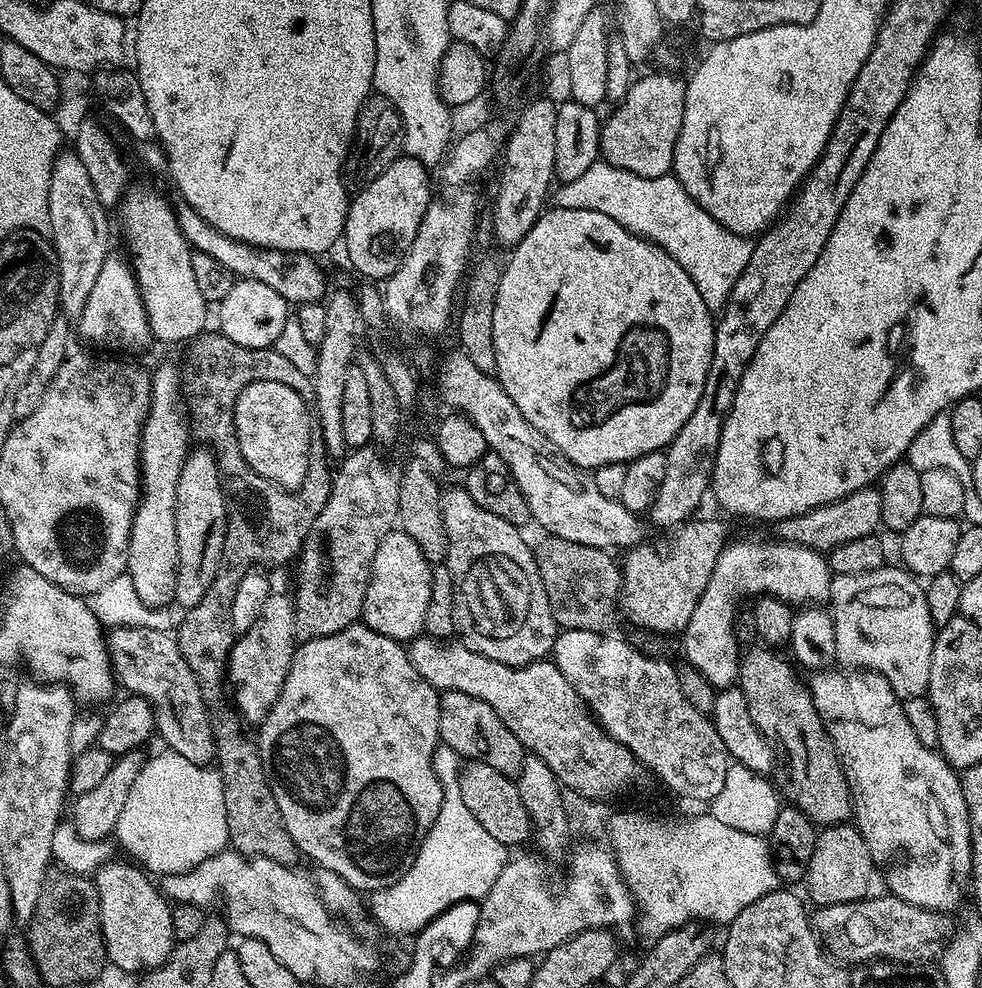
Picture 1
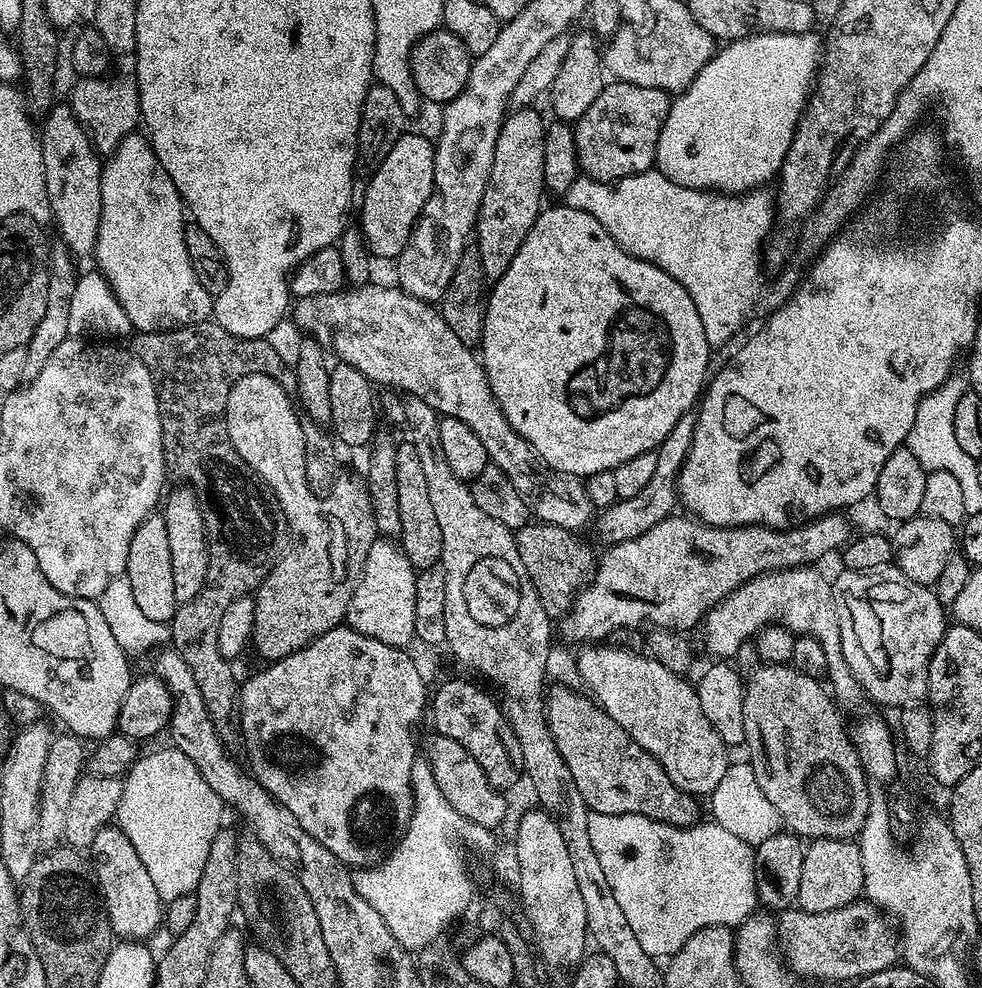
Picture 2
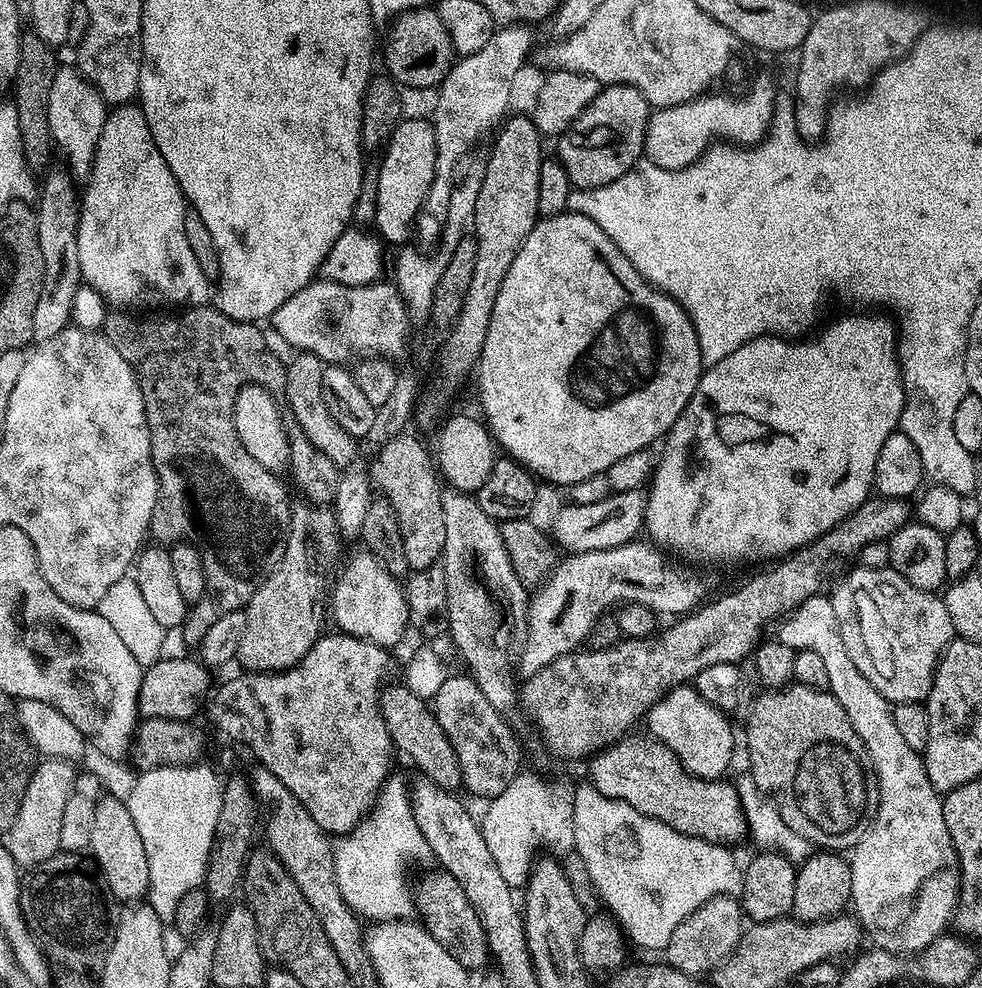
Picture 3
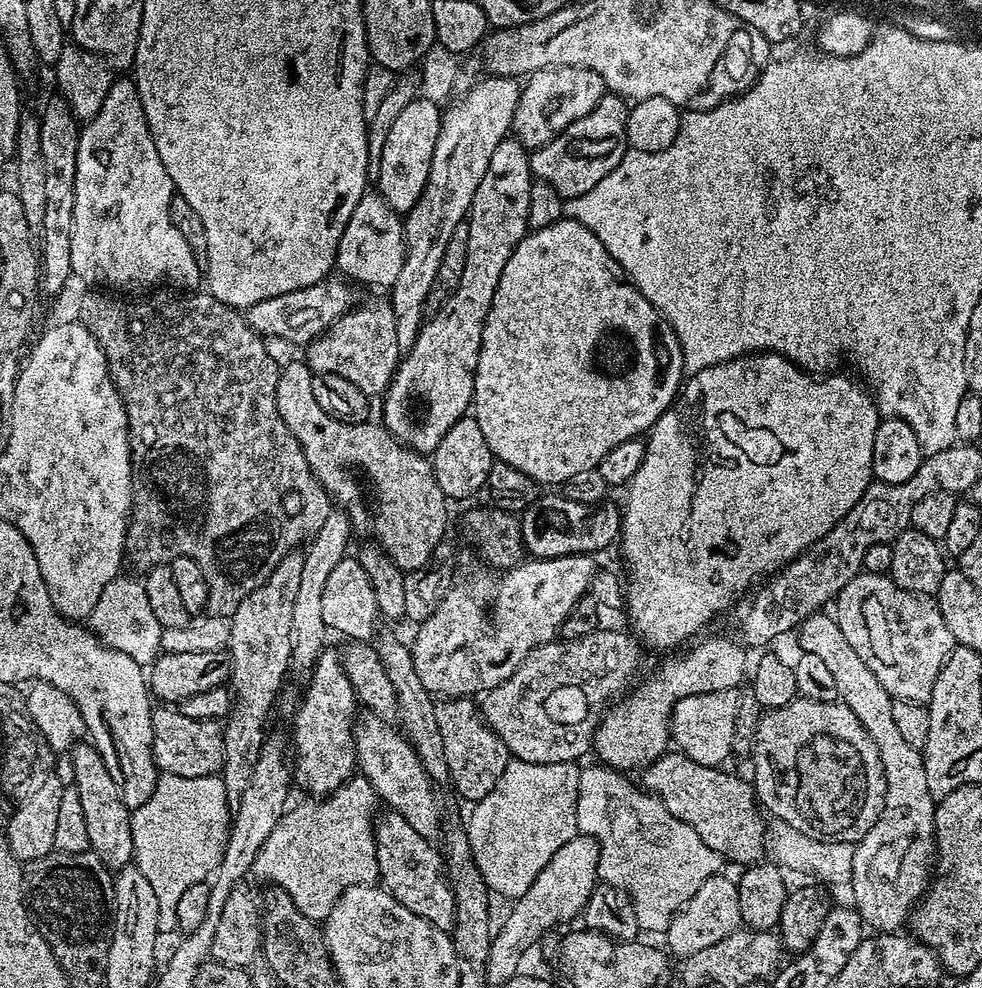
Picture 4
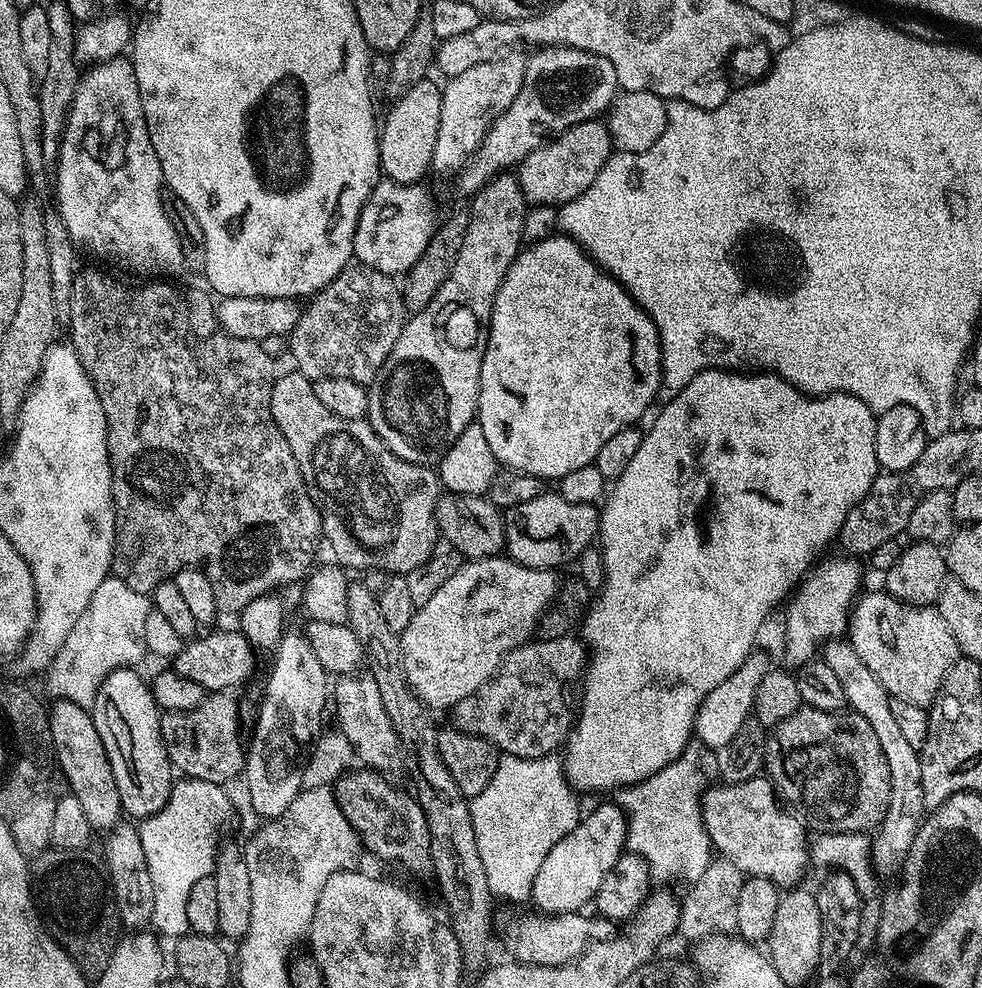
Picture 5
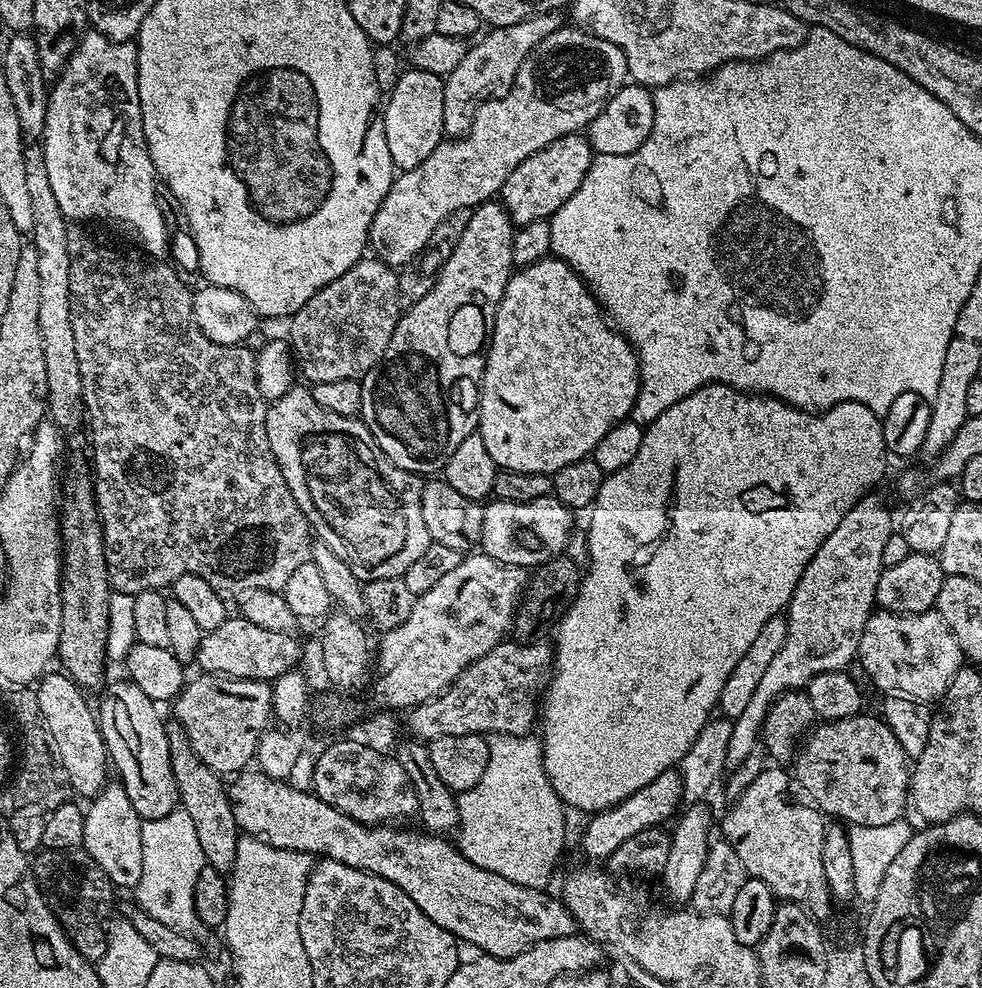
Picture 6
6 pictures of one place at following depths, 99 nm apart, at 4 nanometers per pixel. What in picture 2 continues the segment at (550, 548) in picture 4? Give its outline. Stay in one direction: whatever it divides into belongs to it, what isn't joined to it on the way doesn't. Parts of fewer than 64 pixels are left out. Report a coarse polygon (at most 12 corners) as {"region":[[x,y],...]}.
{"region":[[695,413],[657,448],[642,494],[595,517],[604,546],[646,534],[675,511]]}

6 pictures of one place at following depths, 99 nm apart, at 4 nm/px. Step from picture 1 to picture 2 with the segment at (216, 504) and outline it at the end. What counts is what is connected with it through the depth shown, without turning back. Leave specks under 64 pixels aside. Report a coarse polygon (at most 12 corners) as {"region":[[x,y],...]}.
{"region":[[176,486],[163,501],[174,598],[208,582],[210,550],[200,497]]}

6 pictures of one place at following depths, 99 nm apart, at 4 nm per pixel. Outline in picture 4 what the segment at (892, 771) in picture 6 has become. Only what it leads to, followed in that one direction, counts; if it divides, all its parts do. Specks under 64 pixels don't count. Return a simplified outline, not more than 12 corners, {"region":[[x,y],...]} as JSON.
{"region":[[854,710],[765,711],[757,801],[810,838],[856,844],[884,809]]}

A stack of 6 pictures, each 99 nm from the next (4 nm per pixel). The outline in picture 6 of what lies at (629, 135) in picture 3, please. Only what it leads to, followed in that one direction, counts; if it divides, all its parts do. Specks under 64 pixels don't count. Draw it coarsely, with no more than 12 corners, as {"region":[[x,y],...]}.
{"region":[[571,132],[523,160],[498,193],[513,225],[551,218],[593,155]]}

